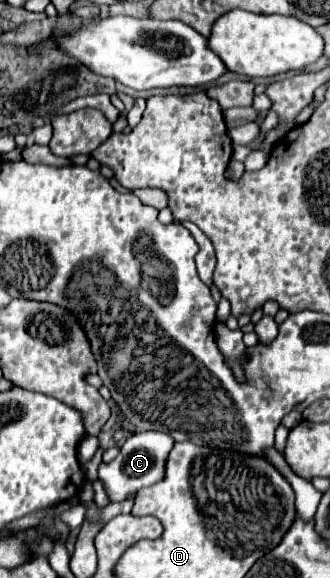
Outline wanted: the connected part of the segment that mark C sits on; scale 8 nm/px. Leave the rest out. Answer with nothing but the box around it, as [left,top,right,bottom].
[99,431,173,501]

